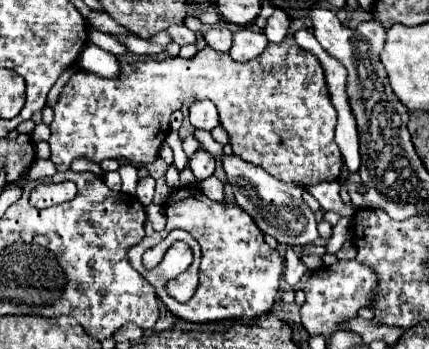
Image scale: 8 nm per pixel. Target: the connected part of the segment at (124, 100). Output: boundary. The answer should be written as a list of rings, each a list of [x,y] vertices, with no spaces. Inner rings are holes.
[[[293,38],[281,44],[271,44],[265,52],[249,62],[233,62],[227,52],[215,52],[211,46],[201,48],[193,58],[167,58],[149,62],[121,62],[121,76],[117,80],[105,80],[89,72],[77,72],[61,92],[57,102],[55,120],[51,122],[51,160],[59,172],[67,172],[71,162],[87,158],[101,162],[105,158],[127,160],[131,164],[148,165],[159,155],[159,150],[169,133],[170,117],[183,102],[211,100],[221,118],[221,126],[227,130],[233,152],[243,160],[265,168],[271,176],[283,182],[301,186],[313,186],[319,182],[333,182],[339,178],[341,152],[335,144],[337,114],[331,106],[325,74],[319,60],[301,50]]]

